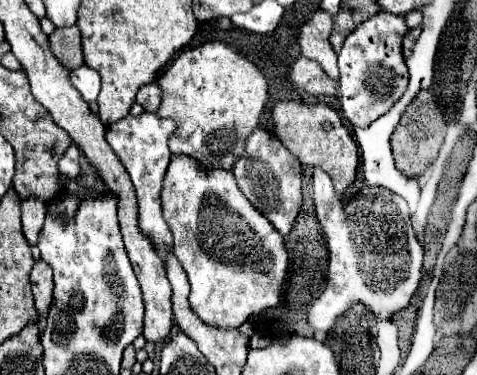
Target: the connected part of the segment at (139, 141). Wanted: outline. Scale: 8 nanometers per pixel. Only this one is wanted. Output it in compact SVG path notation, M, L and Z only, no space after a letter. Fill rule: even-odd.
M143 112L139 116L125 116L109 124L105 130L107 144L117 154L127 174L131 176L131 182L137 192L137 206L141 202L161 202L159 192L163 186L163 176L169 166L169 158L171 158L167 138L173 134L173 130L175 130L175 122L171 118L159 118L157 114L149 114L149 112Z

